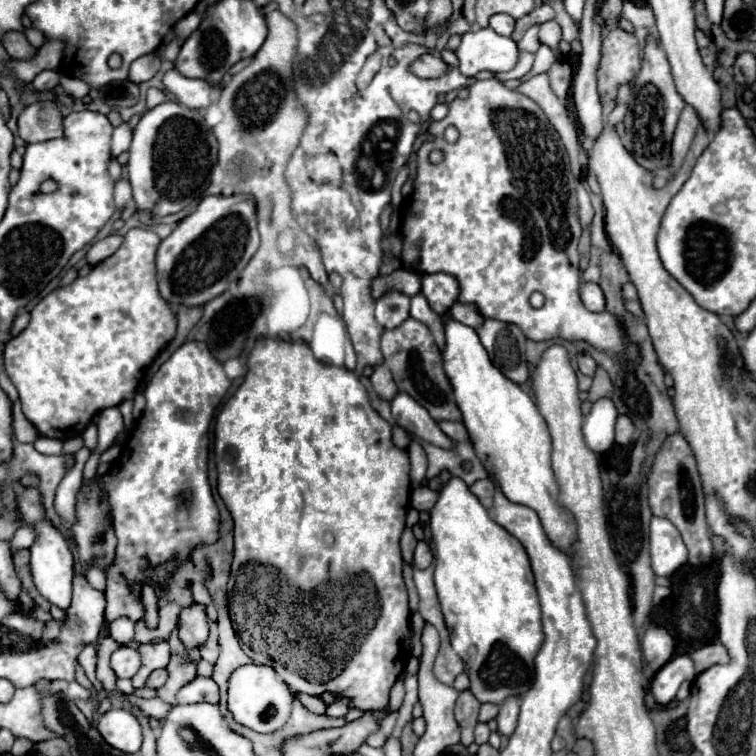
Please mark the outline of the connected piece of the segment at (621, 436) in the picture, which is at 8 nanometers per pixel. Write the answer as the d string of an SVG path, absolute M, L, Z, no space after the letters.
M620 415L618 423L616 423L616 443L618 445L630 444L635 437L635 432L636 429L632 419L626 417L626 415Z

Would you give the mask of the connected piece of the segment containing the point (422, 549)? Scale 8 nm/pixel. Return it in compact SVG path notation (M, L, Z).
M418 541L416 551L414 551L414 567L426 569L426 567L430 567L430 563L432 563L432 553L430 553L428 543L426 541Z

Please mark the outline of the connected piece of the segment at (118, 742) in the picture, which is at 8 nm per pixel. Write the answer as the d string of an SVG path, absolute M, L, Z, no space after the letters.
M110 709L108 713L104 713L100 717L98 731L108 741L108 745L124 753L140 751L142 727L138 719L126 709Z

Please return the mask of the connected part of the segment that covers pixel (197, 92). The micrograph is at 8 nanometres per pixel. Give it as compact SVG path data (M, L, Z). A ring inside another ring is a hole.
M170 69L166 71L162 83L164 83L164 93L170 93L184 107L204 109L210 105L212 87L202 79L188 79L180 75L176 69Z

